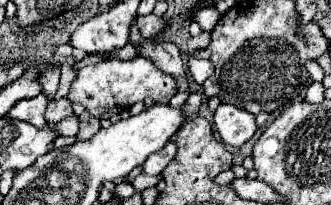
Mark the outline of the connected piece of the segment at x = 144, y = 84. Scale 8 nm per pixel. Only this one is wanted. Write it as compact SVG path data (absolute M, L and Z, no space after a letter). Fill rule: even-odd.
M138 56L132 62L108 60L106 64L82 68L70 86L66 100L70 104L82 104L86 112L98 120L108 120L112 116L126 112L132 104L144 102L146 98L152 98L156 104L168 104L176 92L178 90L172 76L164 76L164 72L158 70L148 58Z

